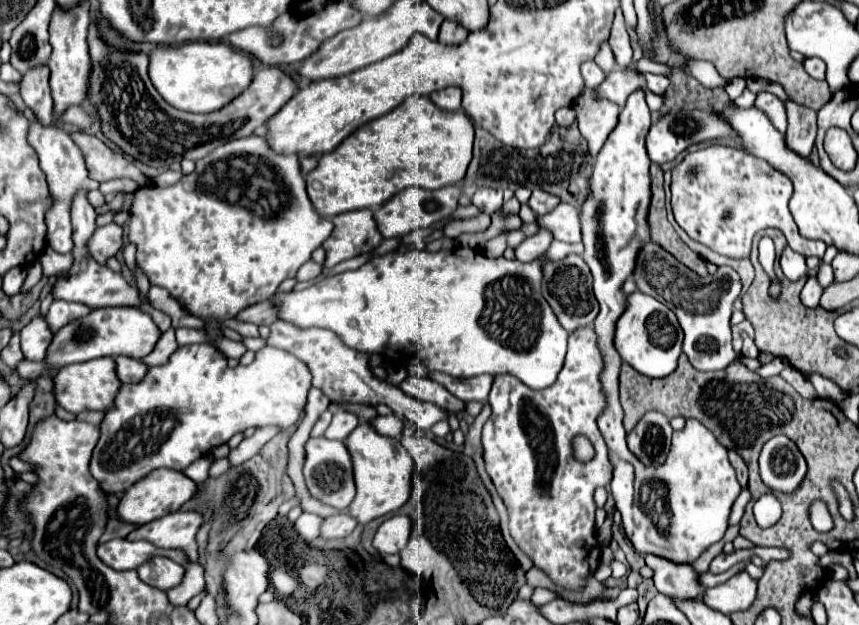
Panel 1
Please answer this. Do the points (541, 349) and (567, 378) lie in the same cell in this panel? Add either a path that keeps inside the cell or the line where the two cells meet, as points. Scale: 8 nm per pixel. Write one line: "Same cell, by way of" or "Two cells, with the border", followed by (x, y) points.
Two cells, with the border (493, 376), (510, 374), (517, 377), (523, 384), (537, 390), (553, 385), (565, 363), (569, 334)

